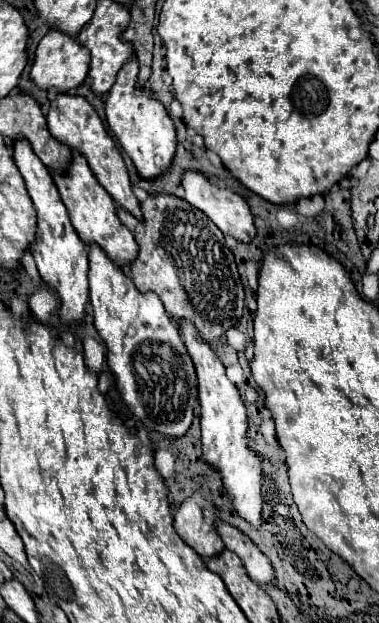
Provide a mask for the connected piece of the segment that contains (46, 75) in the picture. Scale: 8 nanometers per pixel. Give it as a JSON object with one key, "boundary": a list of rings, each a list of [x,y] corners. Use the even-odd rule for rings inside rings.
{"boundary":[[[49,30],[35,50],[31,78],[35,80],[37,86],[45,90],[55,88],[57,92],[69,92],[85,80],[87,68],[89,68],[89,52],[77,42],[77,38],[65,38],[65,34],[57,34],[57,30]]]}

